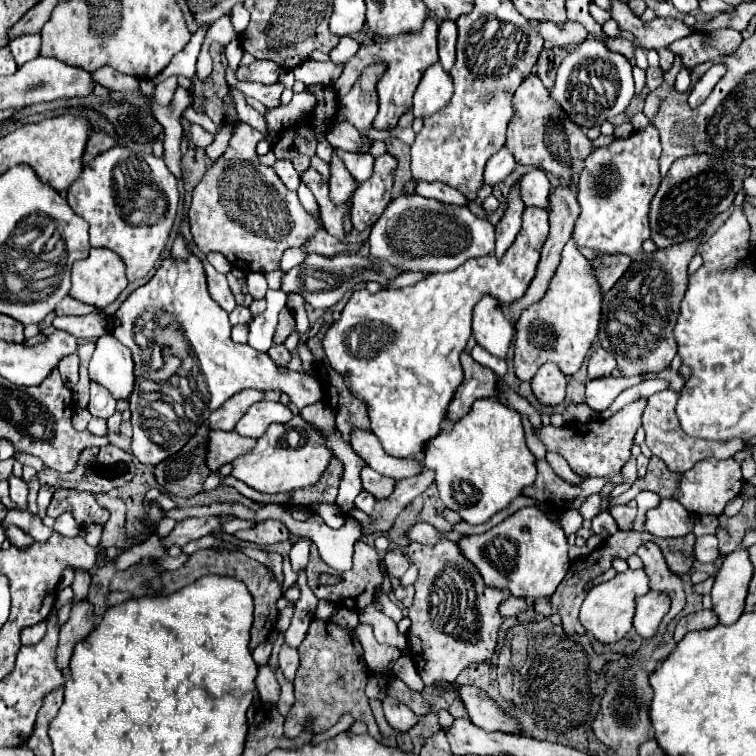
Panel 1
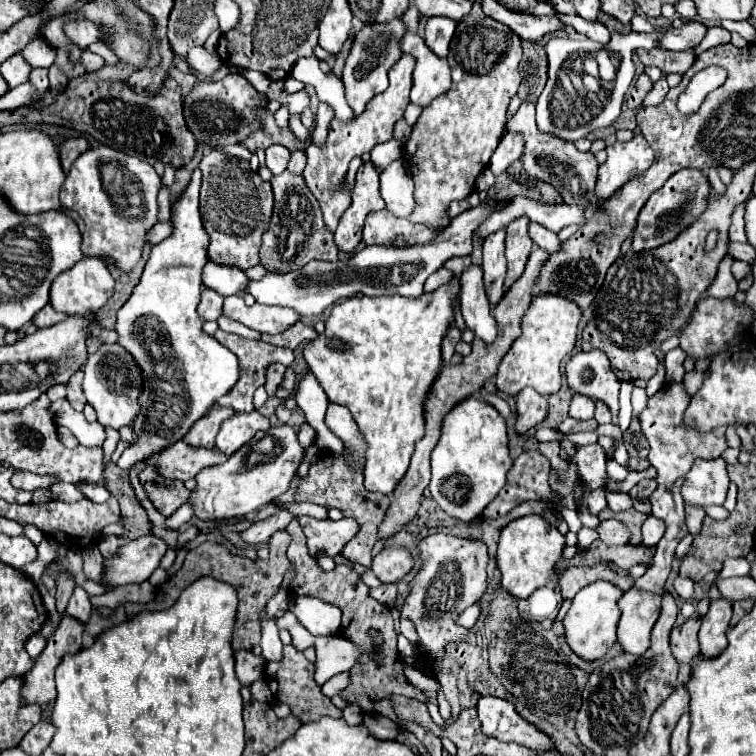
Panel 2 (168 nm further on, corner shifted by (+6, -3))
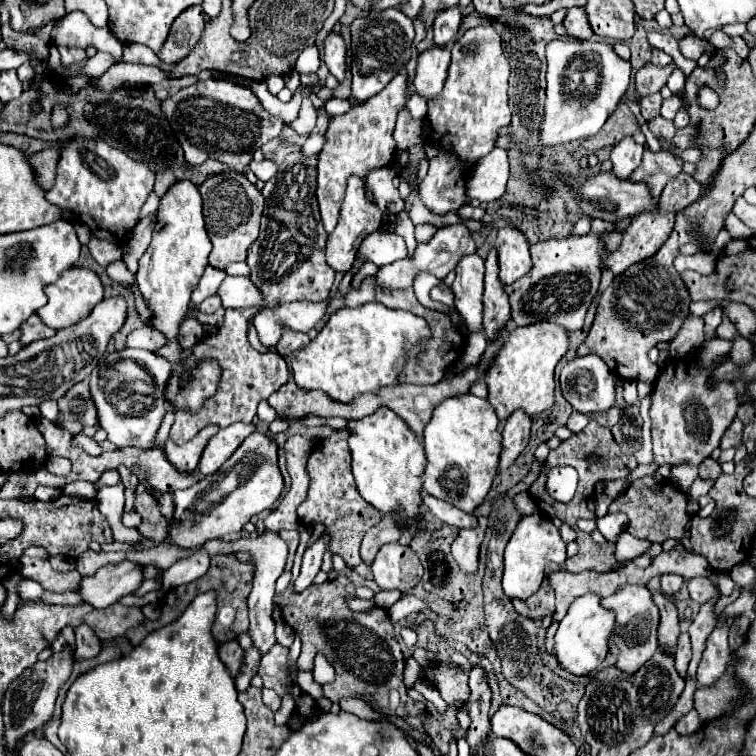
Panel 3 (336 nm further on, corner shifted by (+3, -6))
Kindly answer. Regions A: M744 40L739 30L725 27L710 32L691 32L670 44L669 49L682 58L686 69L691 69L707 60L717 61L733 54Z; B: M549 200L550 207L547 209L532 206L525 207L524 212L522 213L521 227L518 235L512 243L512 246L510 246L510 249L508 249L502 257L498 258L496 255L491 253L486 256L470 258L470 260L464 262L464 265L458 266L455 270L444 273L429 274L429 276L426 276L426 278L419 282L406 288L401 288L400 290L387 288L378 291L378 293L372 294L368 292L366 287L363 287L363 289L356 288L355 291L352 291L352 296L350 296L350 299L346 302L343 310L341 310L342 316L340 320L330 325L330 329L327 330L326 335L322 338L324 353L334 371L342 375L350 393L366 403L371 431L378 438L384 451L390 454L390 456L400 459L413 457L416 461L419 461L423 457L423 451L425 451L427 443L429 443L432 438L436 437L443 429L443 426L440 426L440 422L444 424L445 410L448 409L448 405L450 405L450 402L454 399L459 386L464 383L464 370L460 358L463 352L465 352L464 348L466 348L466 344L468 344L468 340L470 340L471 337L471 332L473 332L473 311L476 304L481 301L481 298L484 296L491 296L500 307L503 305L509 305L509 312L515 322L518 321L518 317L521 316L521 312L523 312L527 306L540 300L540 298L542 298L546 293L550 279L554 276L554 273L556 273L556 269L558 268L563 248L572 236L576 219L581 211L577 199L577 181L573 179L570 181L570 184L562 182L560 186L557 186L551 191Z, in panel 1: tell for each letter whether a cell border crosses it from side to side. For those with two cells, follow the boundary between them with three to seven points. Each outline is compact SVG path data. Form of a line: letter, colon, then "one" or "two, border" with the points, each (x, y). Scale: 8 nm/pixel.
A: one
B: two, border (547, 208), (548, 233), (543, 243), (535, 274), (523, 296), (508, 304)

